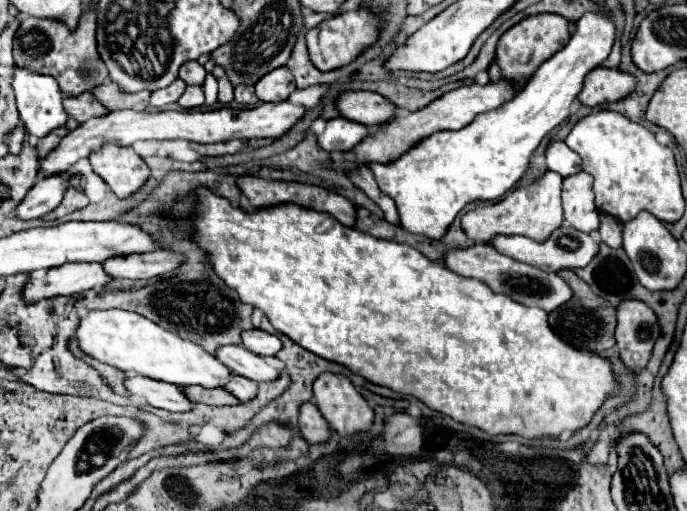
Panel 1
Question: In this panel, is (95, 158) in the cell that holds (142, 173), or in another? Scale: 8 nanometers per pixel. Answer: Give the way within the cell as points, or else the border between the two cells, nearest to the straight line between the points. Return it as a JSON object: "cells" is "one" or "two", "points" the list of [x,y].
{"cells":"one","points":[[138,175],[112,166]]}

